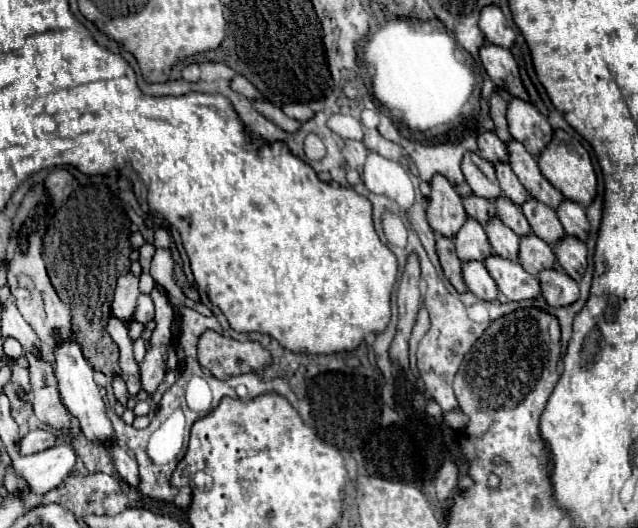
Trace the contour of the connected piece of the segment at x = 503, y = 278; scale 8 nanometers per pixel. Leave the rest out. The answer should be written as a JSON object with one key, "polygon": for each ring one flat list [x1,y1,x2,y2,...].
{"polygon":[[493,255,485,259,485,267,495,279,499,291,509,301,527,301,527,299,535,299,537,295,541,295,539,279,523,271,519,263,511,263,509,259]]}

